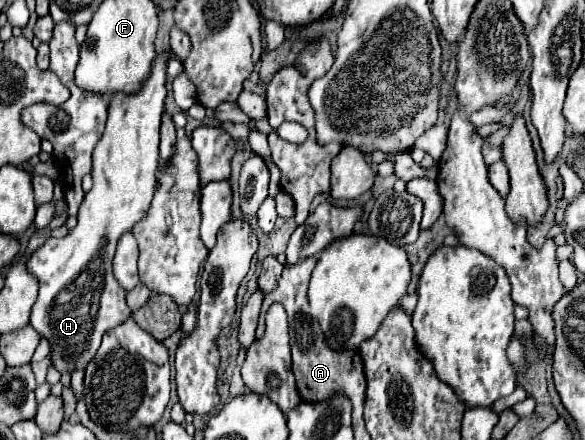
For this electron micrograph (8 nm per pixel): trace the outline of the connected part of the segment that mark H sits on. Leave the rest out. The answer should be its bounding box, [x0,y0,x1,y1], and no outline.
[27,50,171,372]

